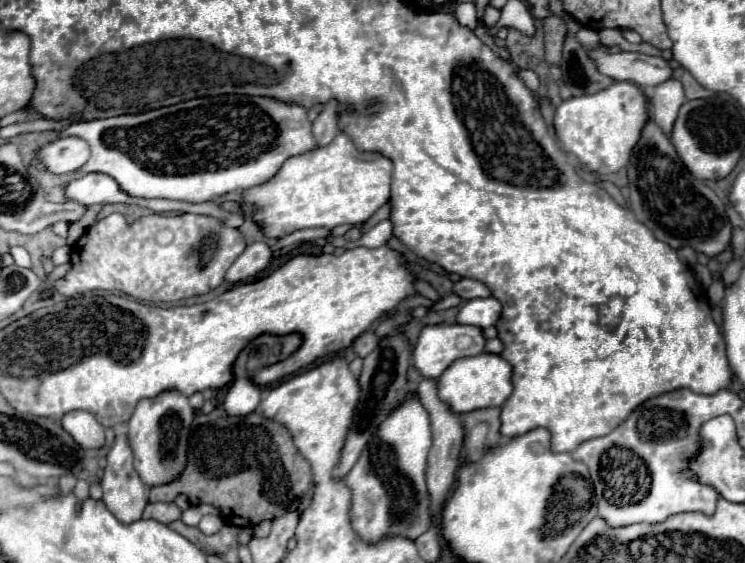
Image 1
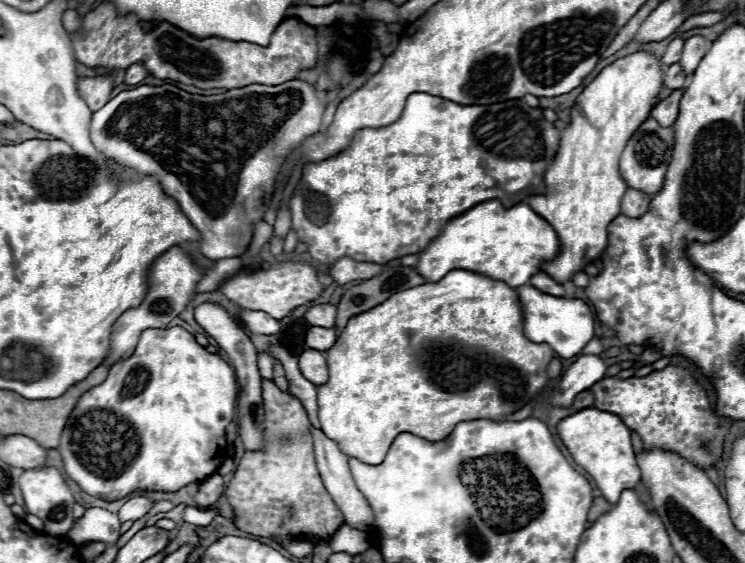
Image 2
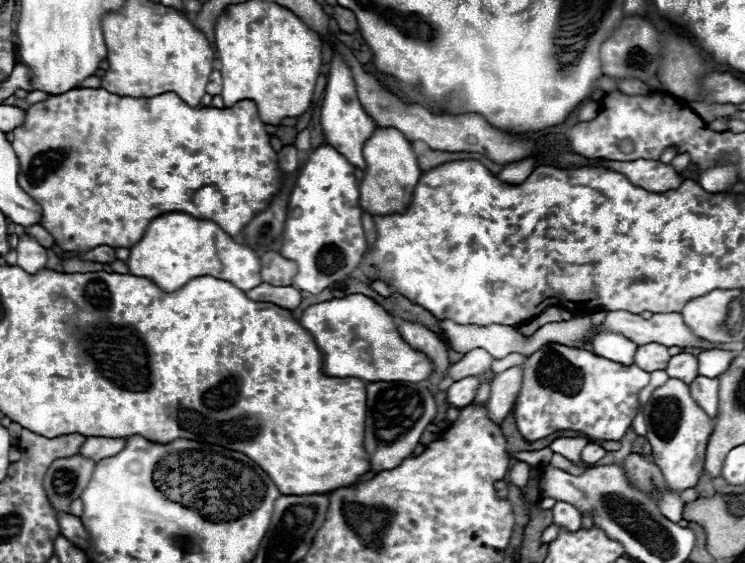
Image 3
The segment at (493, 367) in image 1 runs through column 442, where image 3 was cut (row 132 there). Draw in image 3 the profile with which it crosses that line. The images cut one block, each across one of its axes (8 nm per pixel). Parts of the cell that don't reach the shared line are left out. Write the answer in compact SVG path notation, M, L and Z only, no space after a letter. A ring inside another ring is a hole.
M378 126L366 140L362 152L366 160L366 170L360 182L360 208L370 212L372 216L404 212L404 208L408 208L408 200L412 198L412 188L416 188L416 180L420 178L420 168L412 150L412 142L406 140L406 136L396 128Z

